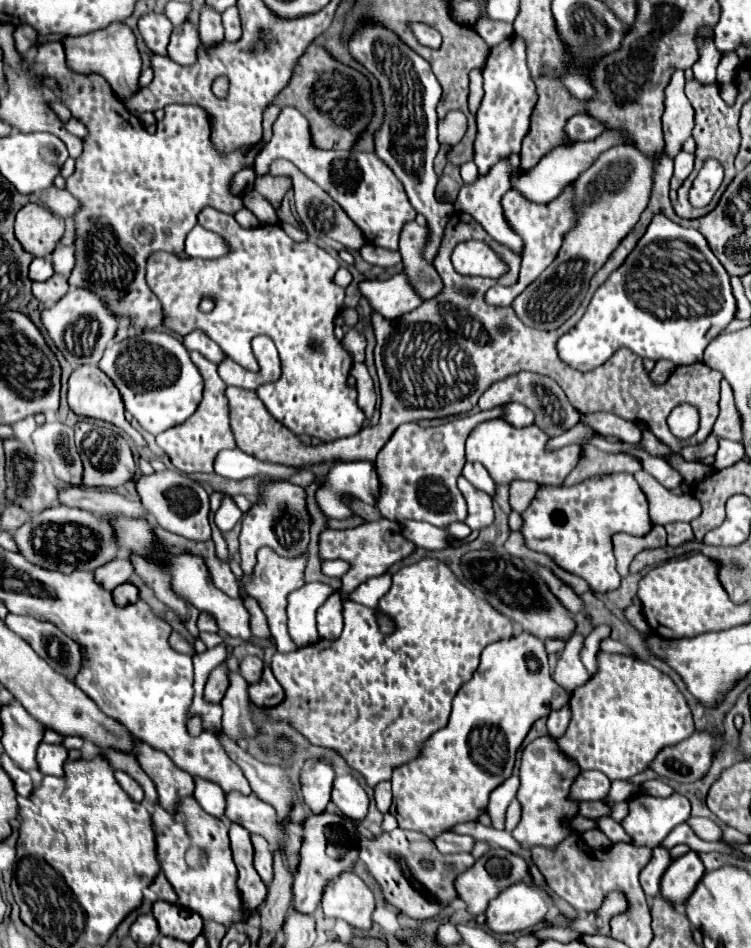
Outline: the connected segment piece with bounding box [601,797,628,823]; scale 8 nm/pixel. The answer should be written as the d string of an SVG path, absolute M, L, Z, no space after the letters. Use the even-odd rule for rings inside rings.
M607 797L602 799L601 801L604 802L606 805L608 805L611 808L611 810L612 810L611 817L617 823L621 823L622 820L627 816L627 814L628 814L627 801L614 803L614 802L610 802Z

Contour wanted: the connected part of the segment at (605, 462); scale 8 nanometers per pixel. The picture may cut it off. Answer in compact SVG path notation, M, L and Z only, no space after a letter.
M594 446L582 448L580 452L580 464L568 474L564 480L564 486L578 484L580 480L586 480L588 476L596 476L602 472L630 472L634 474L638 468L642 468L642 462L636 456L628 454L606 454Z

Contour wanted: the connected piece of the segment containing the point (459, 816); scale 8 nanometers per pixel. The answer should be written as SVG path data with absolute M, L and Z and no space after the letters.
M520 632L510 640L490 644L480 656L478 672L454 696L448 726L430 736L422 744L420 754L414 760L394 768L392 772L394 800L390 814L398 820L398 826L424 832L426 836L436 838L454 824L470 822L484 814L490 792L512 774L516 752L526 734L530 732L532 724L548 716L550 712L560 710L566 698L568 698L566 692L550 678L548 658L544 642L540 638L528 632Z

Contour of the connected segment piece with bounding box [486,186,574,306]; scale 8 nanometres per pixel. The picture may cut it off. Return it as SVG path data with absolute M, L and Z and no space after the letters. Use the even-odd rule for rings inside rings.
M568 186L556 200L548 202L548 204L534 204L524 200L516 190L508 190L502 196L502 210L504 210L504 218L510 224L510 228L522 238L522 268L520 268L520 278L514 286L494 286L488 290L486 300L488 304L494 306L510 306L512 300L532 282L536 280L544 268L548 268L552 264L552 260L556 258L562 238L564 234L572 228L574 224L574 210L572 210L572 186Z

